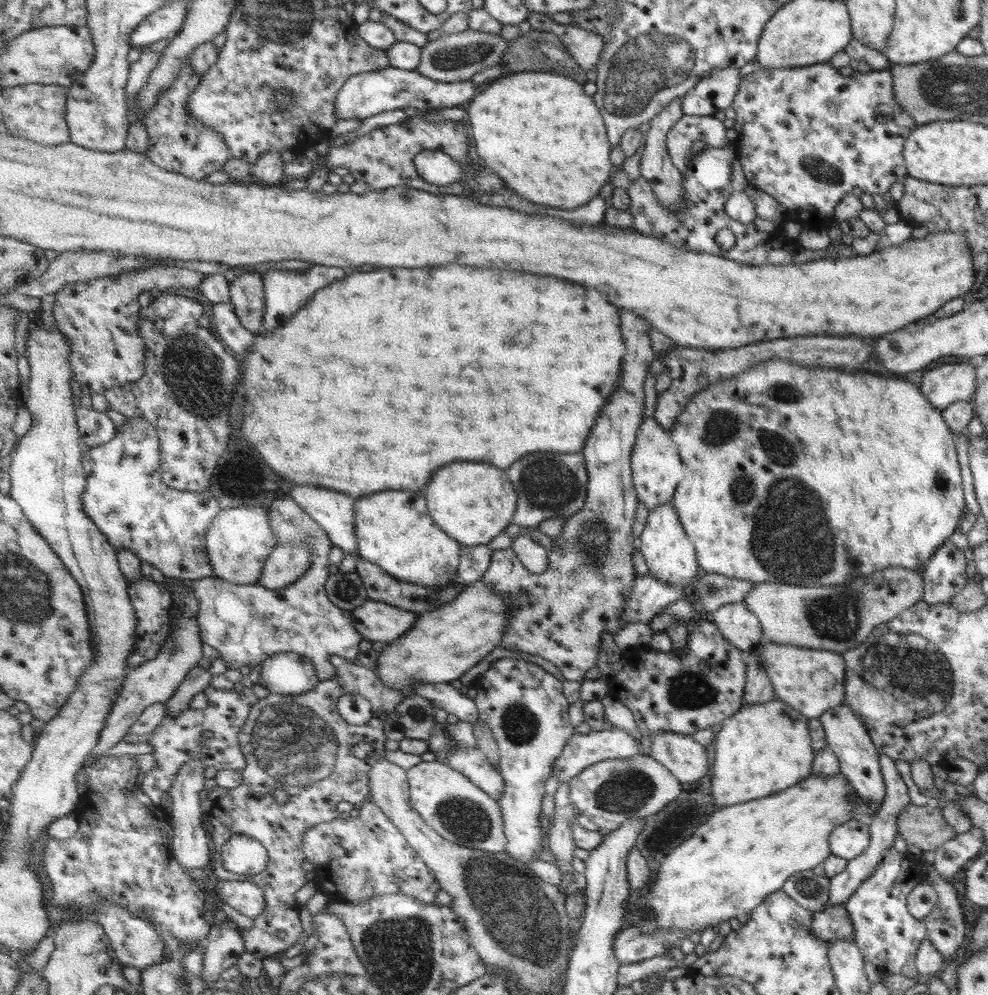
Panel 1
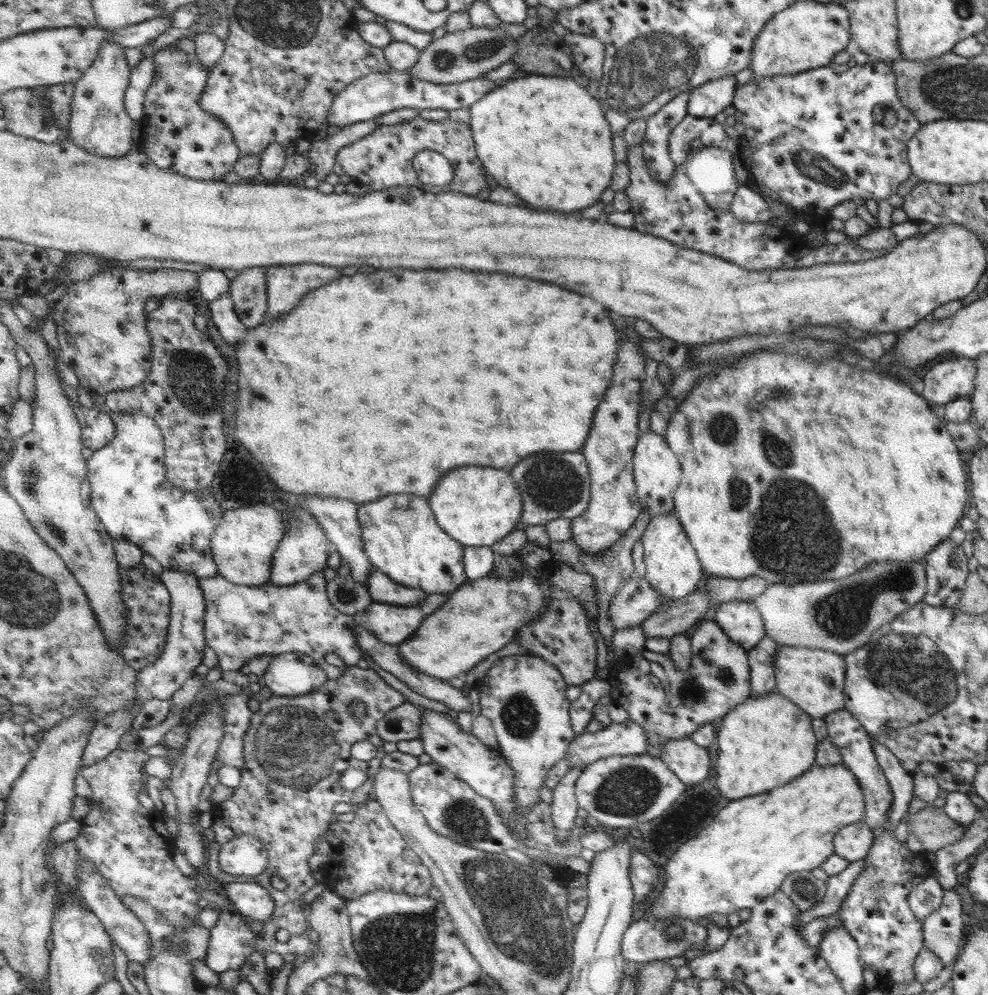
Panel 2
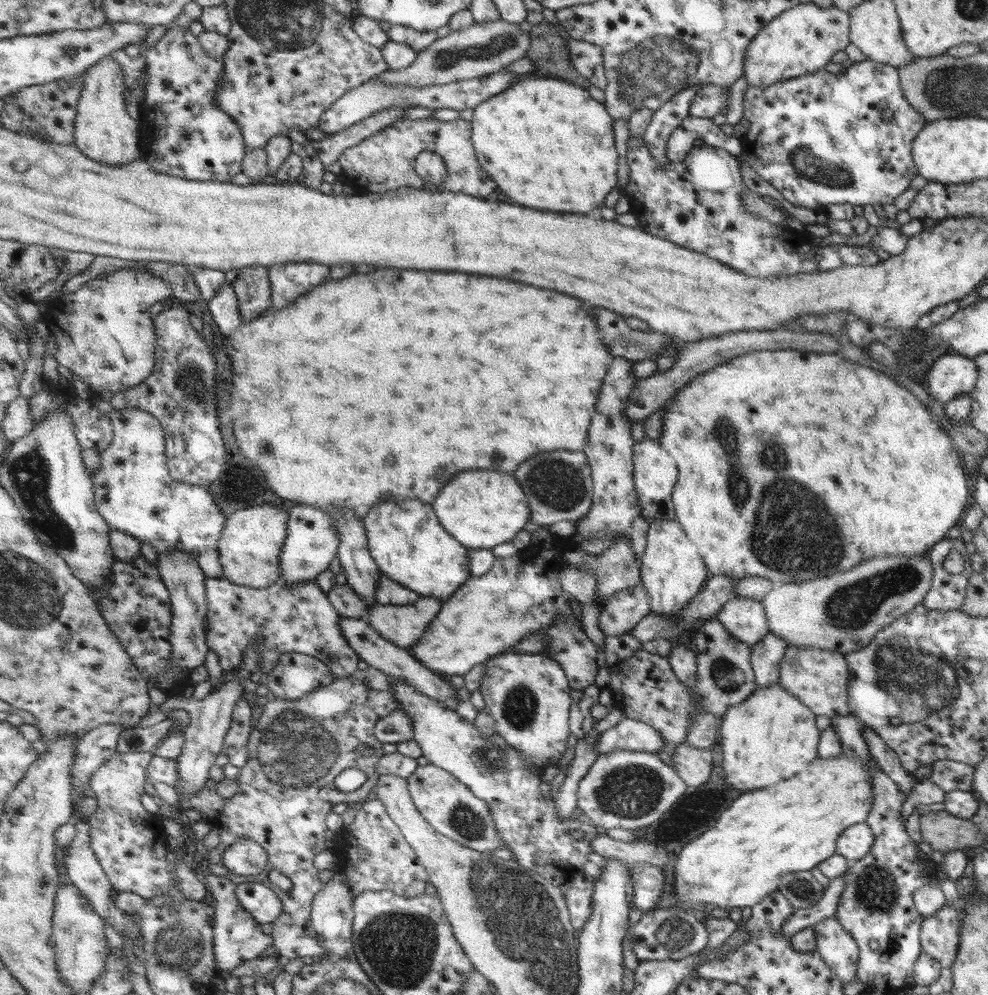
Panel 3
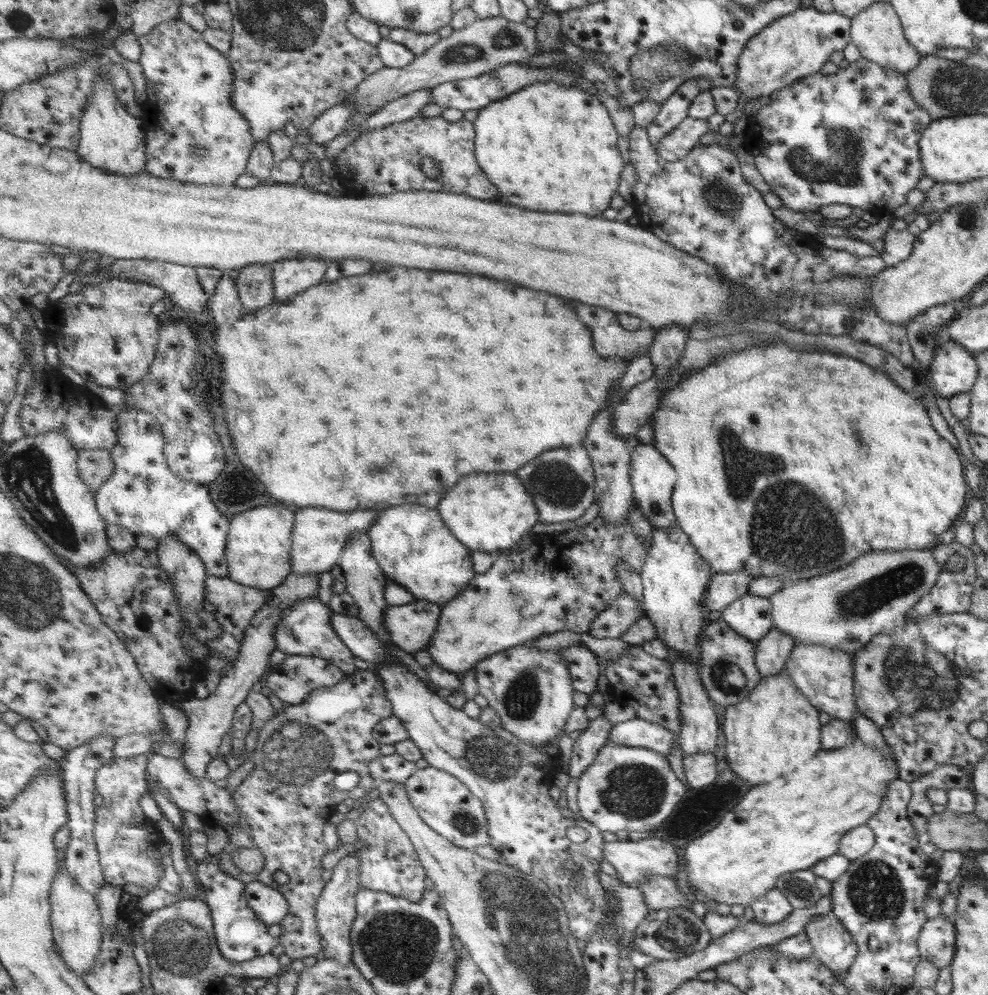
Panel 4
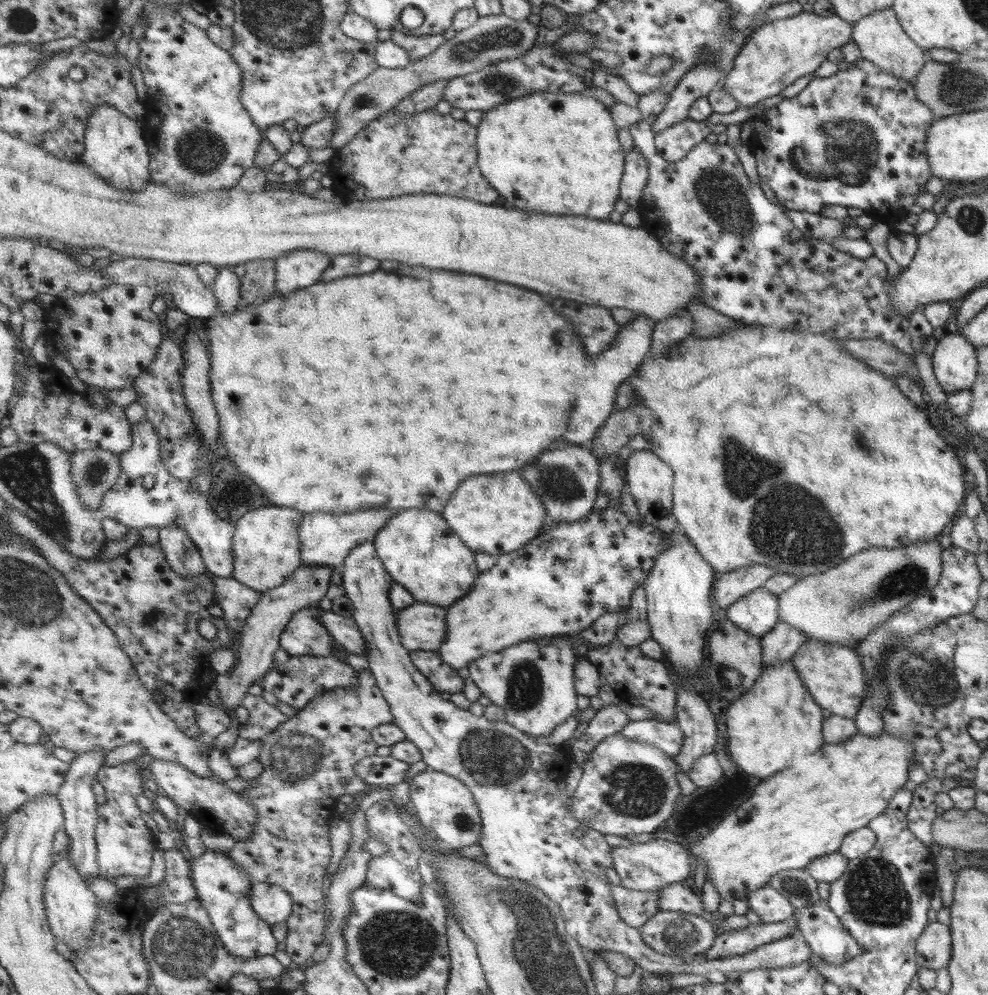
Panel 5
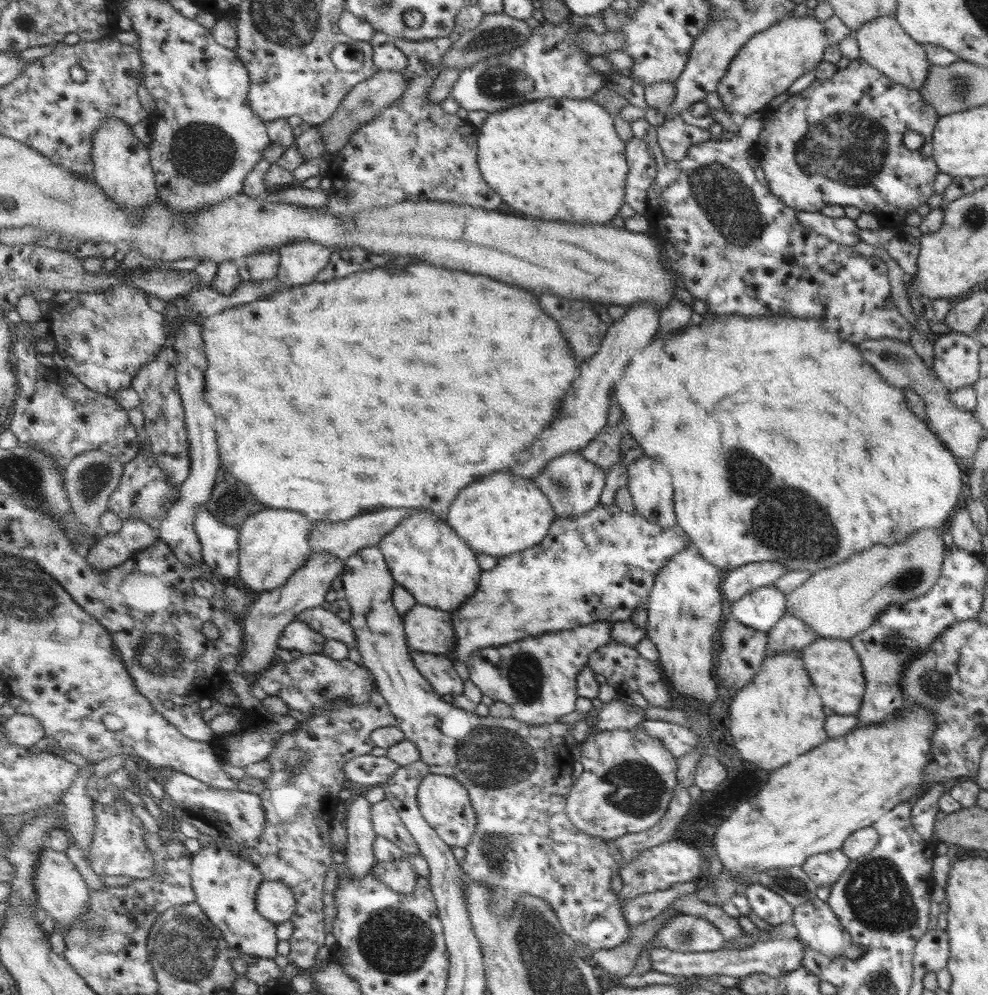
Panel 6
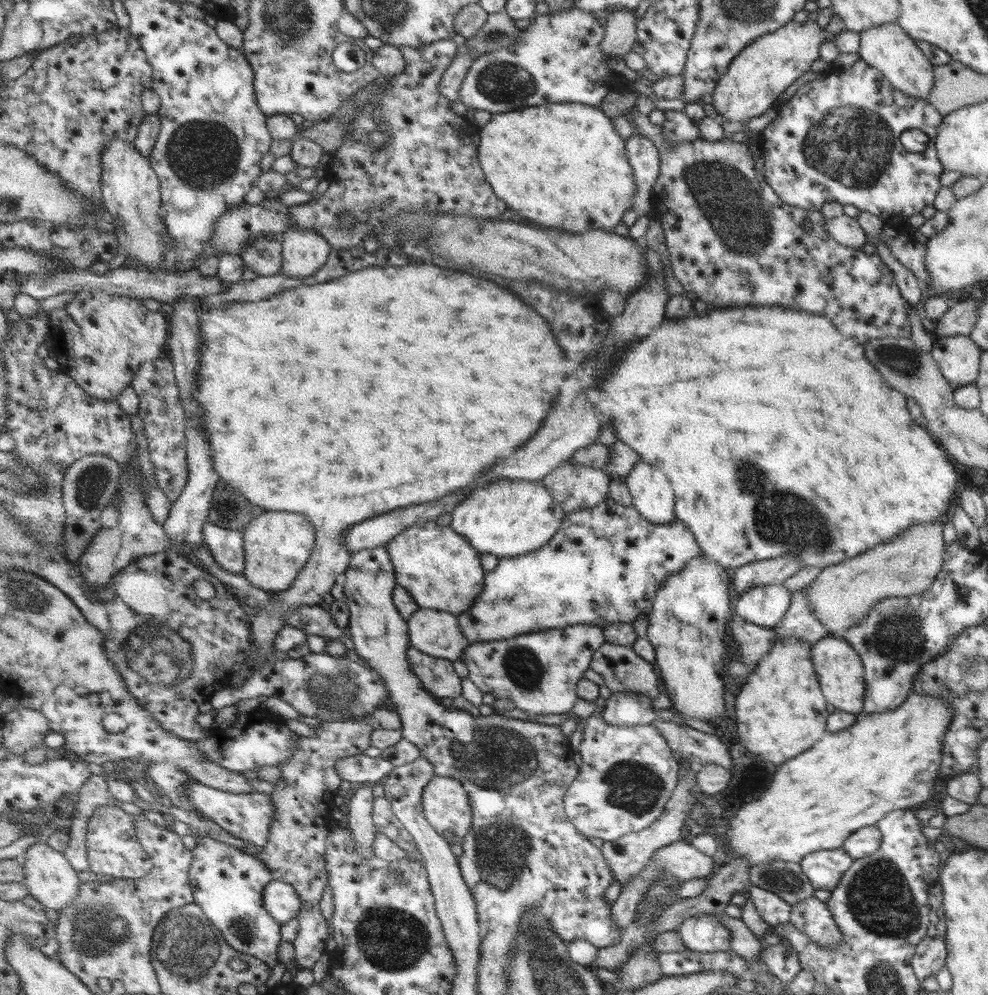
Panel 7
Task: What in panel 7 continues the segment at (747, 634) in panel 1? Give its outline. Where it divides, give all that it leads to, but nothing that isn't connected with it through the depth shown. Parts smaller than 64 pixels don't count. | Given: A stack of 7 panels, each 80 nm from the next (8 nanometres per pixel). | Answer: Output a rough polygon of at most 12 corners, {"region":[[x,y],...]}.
{"region":[[783,584],[747,589],[735,615],[773,629],[788,609]]}

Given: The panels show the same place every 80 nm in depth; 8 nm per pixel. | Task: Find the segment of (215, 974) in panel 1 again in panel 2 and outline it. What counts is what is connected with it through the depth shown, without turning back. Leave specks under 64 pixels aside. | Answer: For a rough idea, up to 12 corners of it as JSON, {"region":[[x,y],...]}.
{"region":[[231,903],[210,930],[206,963],[216,973],[240,970],[257,936]]}

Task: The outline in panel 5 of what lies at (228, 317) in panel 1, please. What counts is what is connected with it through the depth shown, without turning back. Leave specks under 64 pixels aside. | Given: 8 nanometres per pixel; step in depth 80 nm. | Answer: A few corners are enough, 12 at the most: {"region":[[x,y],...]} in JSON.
{"region":[[220,267],[211,288],[218,314],[238,311],[243,304],[242,277]]}

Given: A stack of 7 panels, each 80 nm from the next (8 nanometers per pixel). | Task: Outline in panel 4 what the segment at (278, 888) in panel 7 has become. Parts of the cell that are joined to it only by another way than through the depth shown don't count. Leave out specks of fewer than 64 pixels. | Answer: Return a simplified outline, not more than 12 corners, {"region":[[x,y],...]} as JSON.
{"region":[[263,882],[246,884],[245,897],[263,924],[279,925],[290,904]]}

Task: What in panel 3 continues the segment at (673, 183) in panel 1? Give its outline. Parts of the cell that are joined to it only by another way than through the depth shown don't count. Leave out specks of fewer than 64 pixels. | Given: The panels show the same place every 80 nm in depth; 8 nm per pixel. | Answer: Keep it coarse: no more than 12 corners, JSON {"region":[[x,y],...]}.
{"region":[[700,87],[684,88],[658,111],[644,134],[666,165],[668,140],[689,116]]}

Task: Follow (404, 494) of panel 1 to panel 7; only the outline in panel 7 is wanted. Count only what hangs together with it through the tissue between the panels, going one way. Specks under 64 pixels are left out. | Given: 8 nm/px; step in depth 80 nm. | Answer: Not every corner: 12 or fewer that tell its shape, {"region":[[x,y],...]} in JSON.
{"region":[[435,521],[387,544],[420,607],[459,617],[486,587],[479,549]]}

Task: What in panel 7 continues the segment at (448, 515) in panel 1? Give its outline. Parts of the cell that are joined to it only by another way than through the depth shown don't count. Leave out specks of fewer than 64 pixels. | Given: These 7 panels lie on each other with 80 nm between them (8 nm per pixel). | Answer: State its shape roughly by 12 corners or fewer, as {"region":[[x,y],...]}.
{"region":[[543,481],[478,485],[452,527],[500,559],[539,550],[565,520]]}

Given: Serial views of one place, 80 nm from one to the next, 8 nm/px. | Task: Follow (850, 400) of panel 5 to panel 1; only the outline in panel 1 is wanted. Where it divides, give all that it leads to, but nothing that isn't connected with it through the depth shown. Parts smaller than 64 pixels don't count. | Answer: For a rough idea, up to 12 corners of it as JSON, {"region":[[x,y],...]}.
{"region":[[771,359],[669,429],[703,573],[921,570],[965,503],[915,385]]}

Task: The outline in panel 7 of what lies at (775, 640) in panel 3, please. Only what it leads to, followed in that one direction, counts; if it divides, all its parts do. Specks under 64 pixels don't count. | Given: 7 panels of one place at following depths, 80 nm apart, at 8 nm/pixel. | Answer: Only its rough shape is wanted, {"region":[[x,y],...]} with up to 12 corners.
{"region":[[803,589],[773,630],[808,645],[829,636]]}

